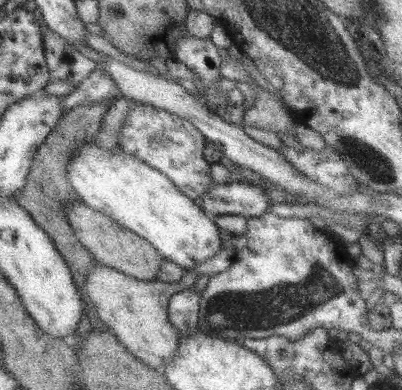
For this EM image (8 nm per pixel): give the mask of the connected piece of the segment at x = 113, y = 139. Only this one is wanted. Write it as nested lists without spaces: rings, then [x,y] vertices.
[[[119,95],[109,110],[105,111],[94,139],[99,149],[105,149],[105,151],[120,150],[117,146],[119,129],[121,129],[122,122],[134,103],[135,101]]]

